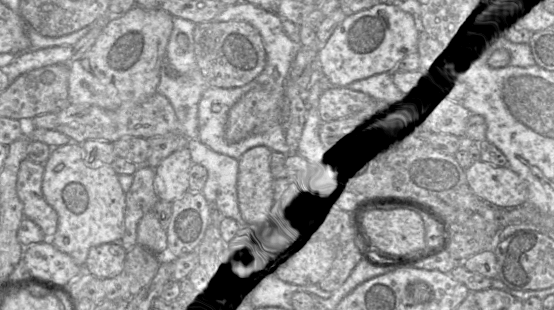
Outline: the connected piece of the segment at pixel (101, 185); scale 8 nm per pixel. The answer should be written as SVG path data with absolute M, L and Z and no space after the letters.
M71 142L52 148L44 164L42 192L47 203L58 214L54 236L46 241L68 254L84 267L89 250L101 244L120 242L124 234L125 195L118 175L111 166L92 169L86 166L81 144Z

